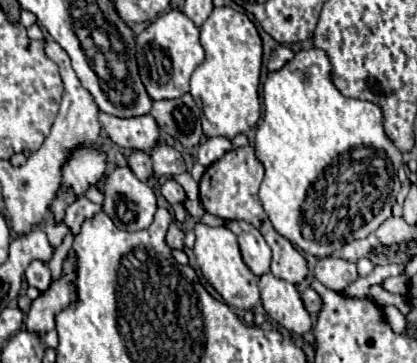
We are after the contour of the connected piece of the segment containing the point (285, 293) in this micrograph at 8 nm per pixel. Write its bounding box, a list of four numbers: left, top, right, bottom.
[260,272,312,334]

